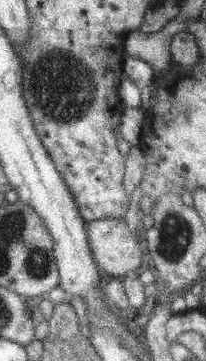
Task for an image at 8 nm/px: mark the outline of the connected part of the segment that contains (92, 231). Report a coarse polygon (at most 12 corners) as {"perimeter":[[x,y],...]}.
{"perimeter":[[122,217],[87,223],[106,278],[132,276],[142,263],[138,236]]}

